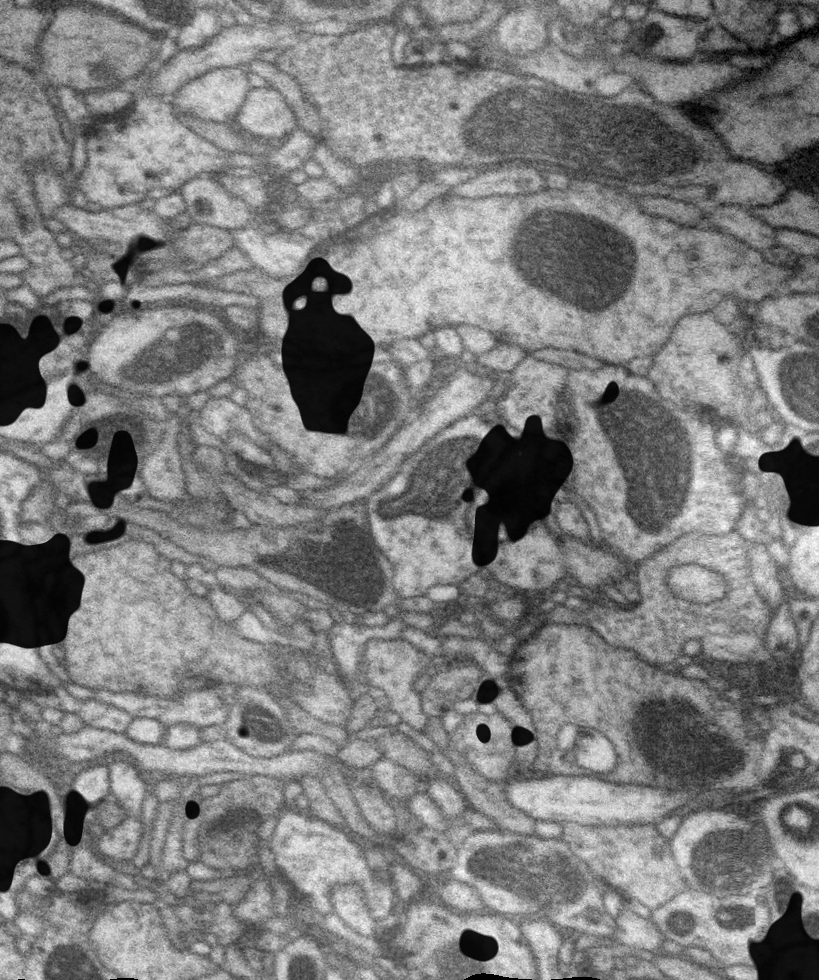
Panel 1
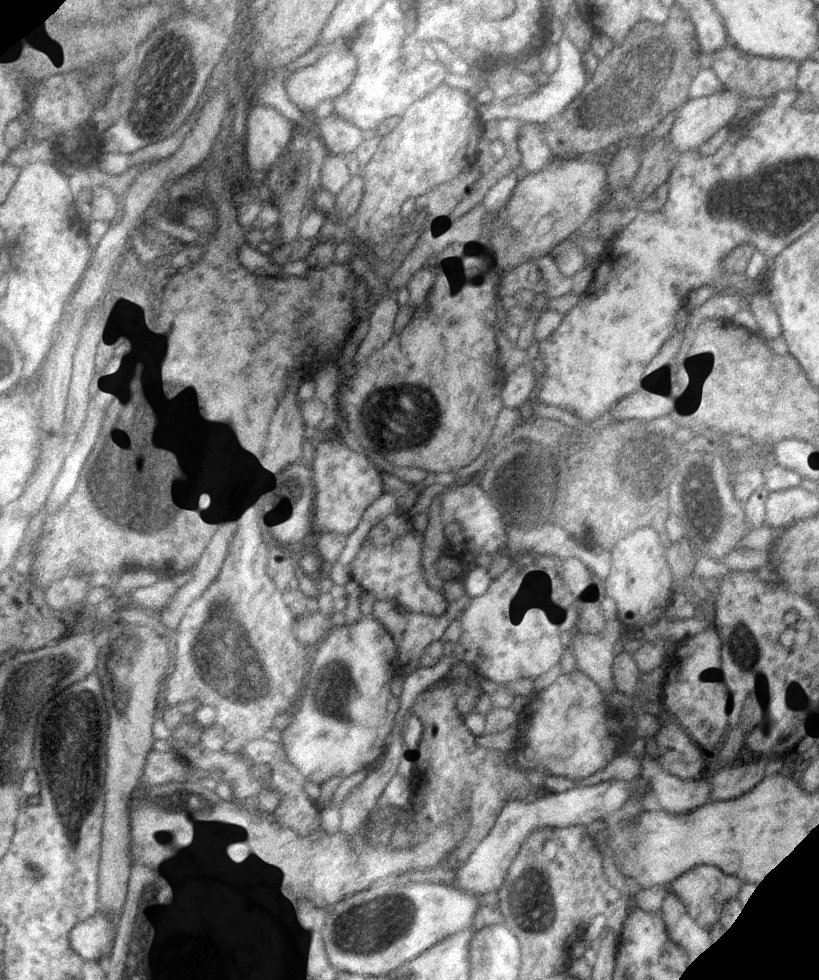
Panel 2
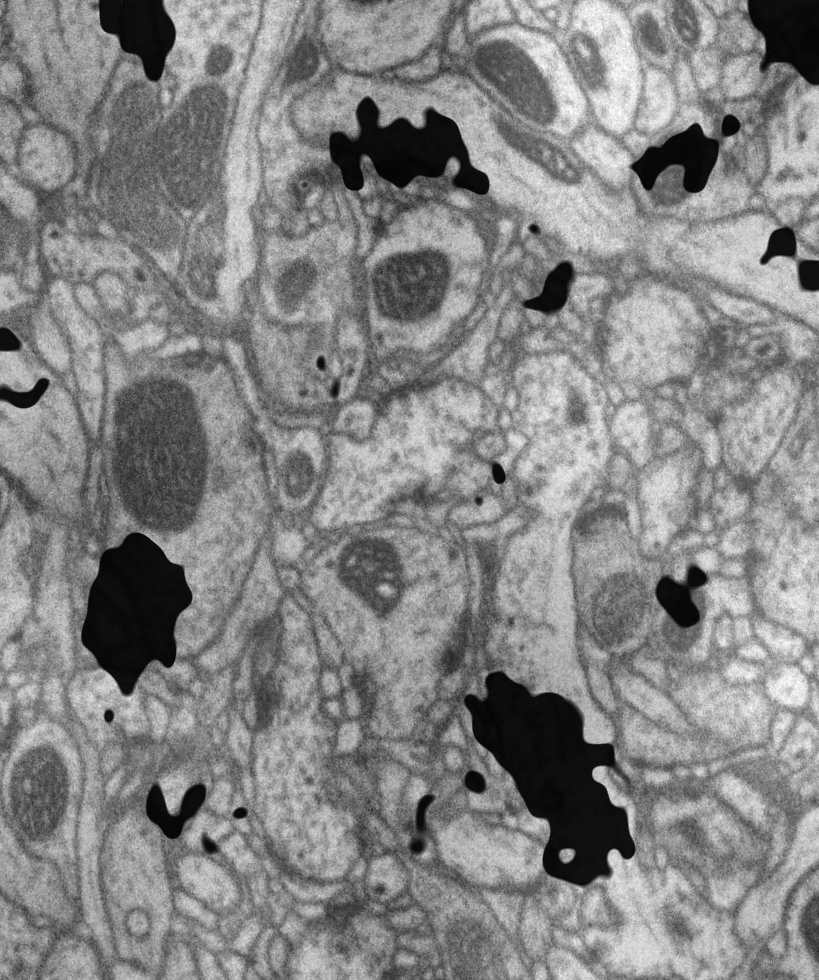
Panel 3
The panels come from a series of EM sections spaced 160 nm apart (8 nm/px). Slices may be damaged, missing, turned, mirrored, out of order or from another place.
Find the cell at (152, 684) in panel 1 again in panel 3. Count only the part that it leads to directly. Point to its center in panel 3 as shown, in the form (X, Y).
(726, 720)

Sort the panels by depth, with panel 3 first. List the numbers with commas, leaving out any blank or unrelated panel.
3, 2, 1

